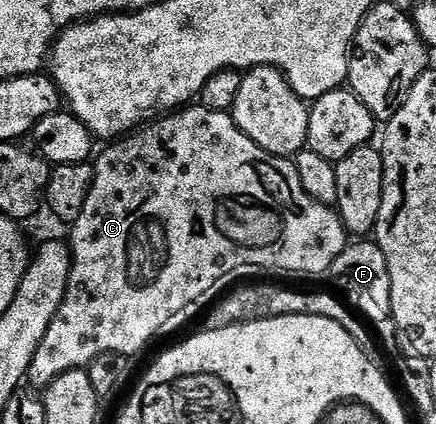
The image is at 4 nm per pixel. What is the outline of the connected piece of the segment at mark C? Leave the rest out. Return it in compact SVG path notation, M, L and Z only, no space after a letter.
M199 104L169 112L135 130L123 138L113 141L104 151L97 153L92 166L92 187L90 196L86 196L86 208L82 208L82 216L71 223L72 267L70 280L66 288L66 296L42 340L38 344L38 352L34 352L34 360L28 369L27 385L47 388L58 376L71 370L85 369L98 356L106 352L139 355L139 350L148 346L148 341L155 334L164 330L164 325L171 318L176 318L187 306L195 304L199 298L204 298L227 274L235 270L244 270L247 266L261 266L264 270L289 270L292 274L327 275L328 269L338 260L338 256L349 245L350 235L344 229L342 220L335 209L318 204L310 196L306 196L306 188L302 188L302 180L298 180L295 161L286 158L276 158L270 152L263 150L250 136L246 136L232 119L231 113L214 112Z

